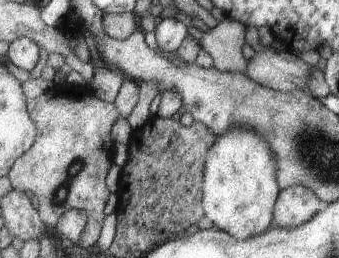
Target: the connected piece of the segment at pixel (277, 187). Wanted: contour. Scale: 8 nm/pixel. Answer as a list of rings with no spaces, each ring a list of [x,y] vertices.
[[[234,126],[223,133],[211,149],[208,150],[203,181],[203,206],[206,217],[214,225],[225,232],[231,233],[240,240],[248,239],[264,233],[273,226],[276,202],[279,200],[282,187],[276,177],[279,173],[277,153],[271,143],[254,128]]]

